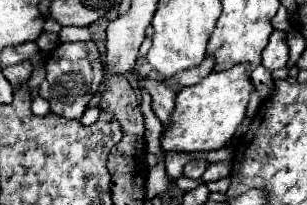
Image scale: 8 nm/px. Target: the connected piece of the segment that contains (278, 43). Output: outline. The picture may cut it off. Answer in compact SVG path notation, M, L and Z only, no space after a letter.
M275 30L269 38L267 48L263 50L263 66L267 70L277 70L277 68L285 68L289 60L289 48L285 42L285 32Z

